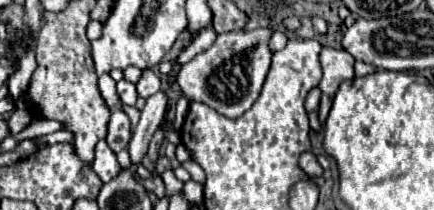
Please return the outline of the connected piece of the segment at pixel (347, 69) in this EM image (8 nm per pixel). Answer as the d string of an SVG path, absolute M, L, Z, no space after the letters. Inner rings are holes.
M324 47L320 53L320 63L322 63L322 81L320 81L320 89L322 89L322 99L320 99L320 121L324 123L332 105L332 99L340 87L342 81L354 79L354 63L356 59L352 55L348 55L348 51L344 49L332 49L332 47Z

